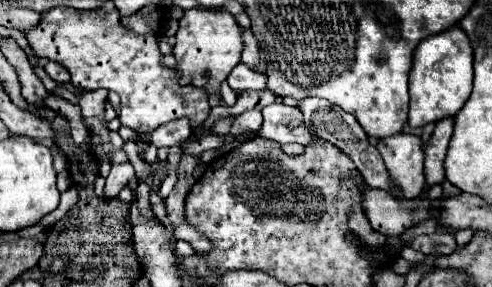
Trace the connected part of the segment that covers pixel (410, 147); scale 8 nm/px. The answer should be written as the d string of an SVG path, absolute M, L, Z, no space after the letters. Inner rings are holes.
M399 132L389 138L383 138L377 144L377 150L381 152L389 176L395 178L397 186L401 186L405 194L409 192L411 198L417 198L425 188L425 176L423 176L425 154L421 138L415 134Z

